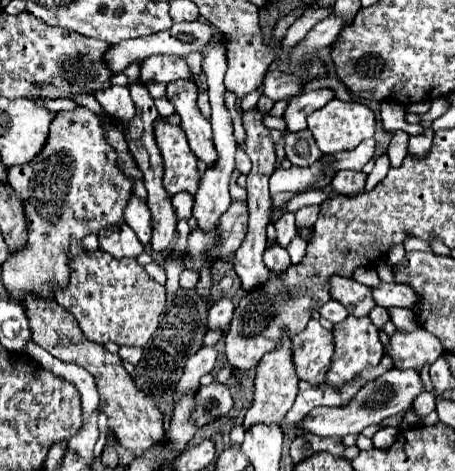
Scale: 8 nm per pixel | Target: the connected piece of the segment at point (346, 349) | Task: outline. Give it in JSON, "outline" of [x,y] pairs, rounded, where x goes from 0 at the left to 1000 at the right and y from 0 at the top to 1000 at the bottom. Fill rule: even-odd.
{"outline":[[[765,669],[752,686],[734,690],[734,732],[738,732],[738,749],[730,762],[730,779],[716,796],[716,813],[734,817],[734,822],[752,822],[756,813],[774,809],[782,800],[782,792],[796,783],[826,779],[844,754],[844,737],[831,720],[831,699],[813,682],[813,673]]]}

